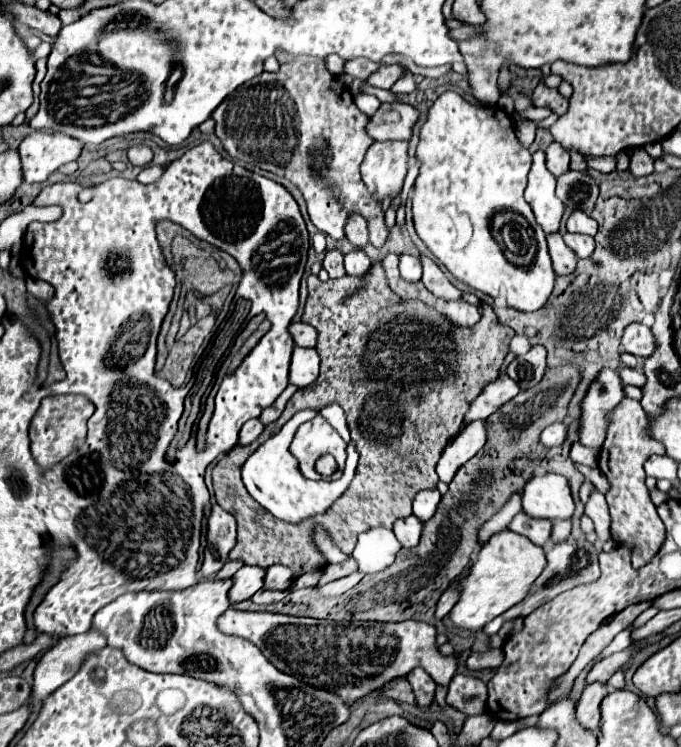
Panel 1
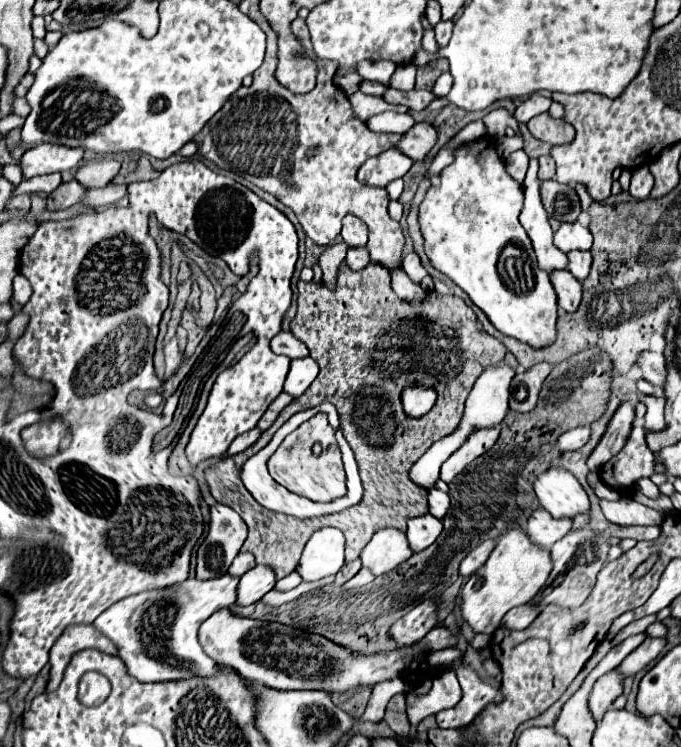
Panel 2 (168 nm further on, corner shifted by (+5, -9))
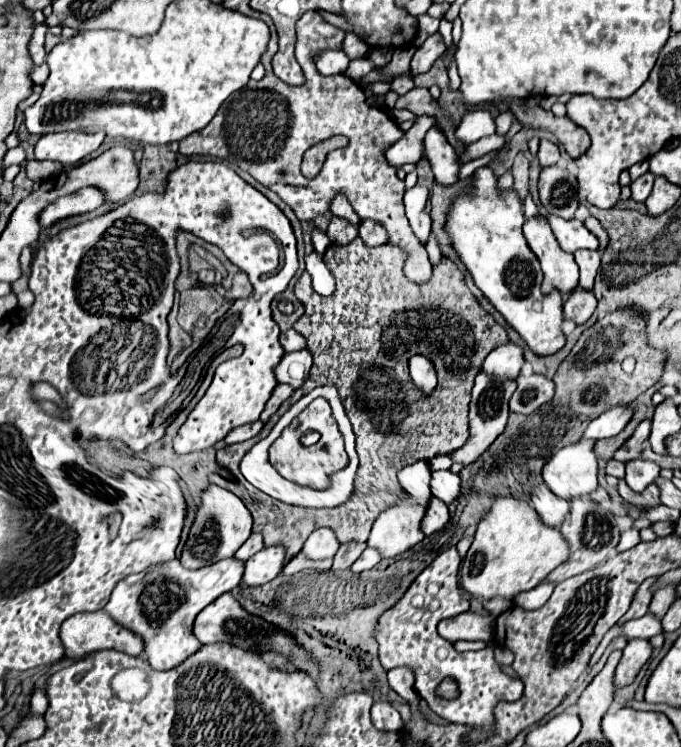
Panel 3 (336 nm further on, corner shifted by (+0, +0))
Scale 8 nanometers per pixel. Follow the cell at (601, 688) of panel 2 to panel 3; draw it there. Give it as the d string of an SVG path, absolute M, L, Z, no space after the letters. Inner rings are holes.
M630 639L628 645L624 647L622 651L622 659L618 663L618 669L616 669L616 687L624 687L624 685L630 685L638 671L642 669L642 665L650 659L652 655L652 645L650 641L646 639Z

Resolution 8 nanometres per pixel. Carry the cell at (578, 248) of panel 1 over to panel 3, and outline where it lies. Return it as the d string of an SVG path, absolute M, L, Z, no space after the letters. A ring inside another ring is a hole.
M582 249L582 251L576 251L574 257L576 257L576 263L580 267L580 287L586 291L592 291L594 277L596 277L598 267L600 267L600 253Z

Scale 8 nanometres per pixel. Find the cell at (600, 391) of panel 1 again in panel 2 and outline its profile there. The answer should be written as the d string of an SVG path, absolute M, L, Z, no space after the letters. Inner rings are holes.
M621 402L619 408L615 410L615 414L611 416L607 430L601 436L599 444L587 458L587 466L591 470L597 470L599 466L603 466L609 458L613 458L621 450L621 446L625 444L625 440L631 432L633 418L635 418L635 408L631 406L631 402Z

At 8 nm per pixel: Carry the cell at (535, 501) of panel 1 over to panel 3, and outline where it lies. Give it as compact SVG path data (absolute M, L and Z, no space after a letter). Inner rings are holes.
M580 439L562 447L544 465L544 483L552 493L570 501L584 497L598 487L598 461L594 455L594 439Z

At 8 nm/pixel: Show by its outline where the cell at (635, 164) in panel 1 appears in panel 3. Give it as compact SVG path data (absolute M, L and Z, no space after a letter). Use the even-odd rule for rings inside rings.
M648 171L646 175L642 175L642 177L638 177L632 185L630 185L630 189L632 189L632 199L634 201L646 201L648 199L648 195L650 195L650 191L652 191L652 183L654 183L654 175Z

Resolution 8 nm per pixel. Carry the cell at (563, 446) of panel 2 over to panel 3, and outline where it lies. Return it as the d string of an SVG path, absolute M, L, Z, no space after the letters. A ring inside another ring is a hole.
M632 403L628 405L618 405L608 411L604 411L600 417L592 419L584 437L586 439L606 439L606 437L616 437L632 419L634 407Z

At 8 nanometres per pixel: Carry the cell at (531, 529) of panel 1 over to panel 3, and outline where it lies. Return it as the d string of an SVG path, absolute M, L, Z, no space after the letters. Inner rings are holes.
M544 483L534 487L534 491L530 493L532 497L532 505L538 511L540 519L548 525L548 527L560 527L560 523L564 521L564 517L568 515L568 501L560 499L558 495L554 495Z

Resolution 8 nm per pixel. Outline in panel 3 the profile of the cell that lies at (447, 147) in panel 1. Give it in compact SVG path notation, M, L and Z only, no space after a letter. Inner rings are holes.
M480 167L476 171L472 195L458 197L452 203L446 229L452 237L454 249L486 299L520 333L532 353L546 357L558 353L566 341L562 333L562 297L558 291L542 295L540 263L522 237L522 223L524 213L514 189L498 193L492 169Z

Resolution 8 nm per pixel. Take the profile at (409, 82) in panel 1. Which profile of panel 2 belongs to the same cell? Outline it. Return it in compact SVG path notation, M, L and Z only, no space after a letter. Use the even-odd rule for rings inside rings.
M361 91L355 92L355 94L349 94L349 102L351 102L351 108L355 112L355 116L359 120L369 120L371 116L379 114L379 112L387 112L387 110L397 110L397 112L407 112L409 108L407 106L399 106L399 104L387 104L383 98L379 96L365 96Z

